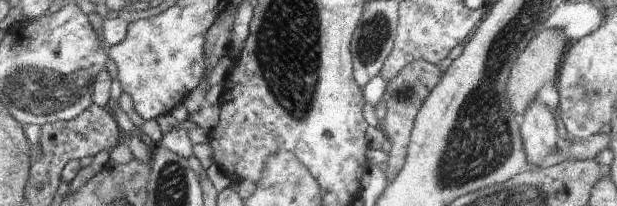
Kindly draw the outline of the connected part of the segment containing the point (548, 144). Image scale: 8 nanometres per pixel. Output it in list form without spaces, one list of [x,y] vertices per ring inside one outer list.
[[[537,96],[523,112],[519,131],[530,168],[540,167],[544,158],[561,143],[556,120],[550,111]]]

